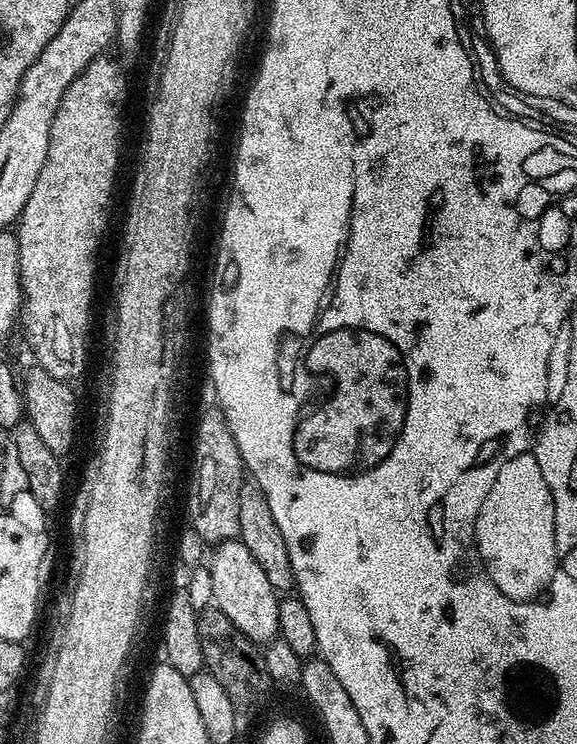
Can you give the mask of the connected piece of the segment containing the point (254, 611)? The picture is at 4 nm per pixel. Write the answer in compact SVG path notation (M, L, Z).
M239 538L219 541L215 548L216 553L213 556L211 553L210 556L210 571L214 582L212 598L215 607L220 608L222 614L226 614L226 618L230 618L230 622L234 622L234 626L238 626L238 630L242 630L242 634L246 634L246 638L257 642L271 642L277 639L280 630L278 606L281 597L278 595L277 589L272 587L270 578L266 578L266 570L262 570L262 566L258 566L254 554L250 554L250 550L246 550L246 546Z

